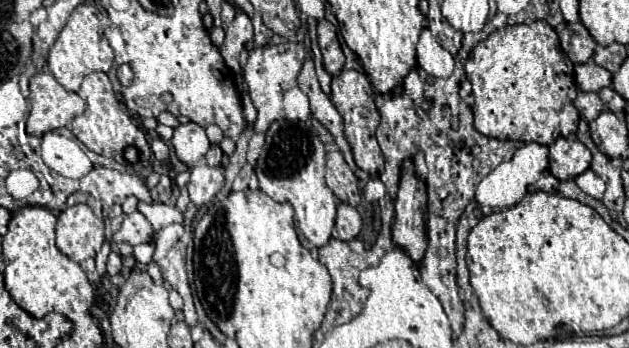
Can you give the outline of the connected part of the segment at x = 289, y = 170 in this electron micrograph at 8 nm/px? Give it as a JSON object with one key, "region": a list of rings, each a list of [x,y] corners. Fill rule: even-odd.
{"region":[[[275,121],[271,123],[269,131],[265,133],[265,147],[255,165],[255,173],[259,179],[259,189],[267,193],[277,203],[291,203],[295,209],[295,227],[299,233],[299,241],[305,249],[319,249],[329,243],[333,235],[333,225],[337,217],[337,199],[333,191],[325,183],[325,147],[315,135],[315,131],[307,123],[291,123],[291,121]]]}

